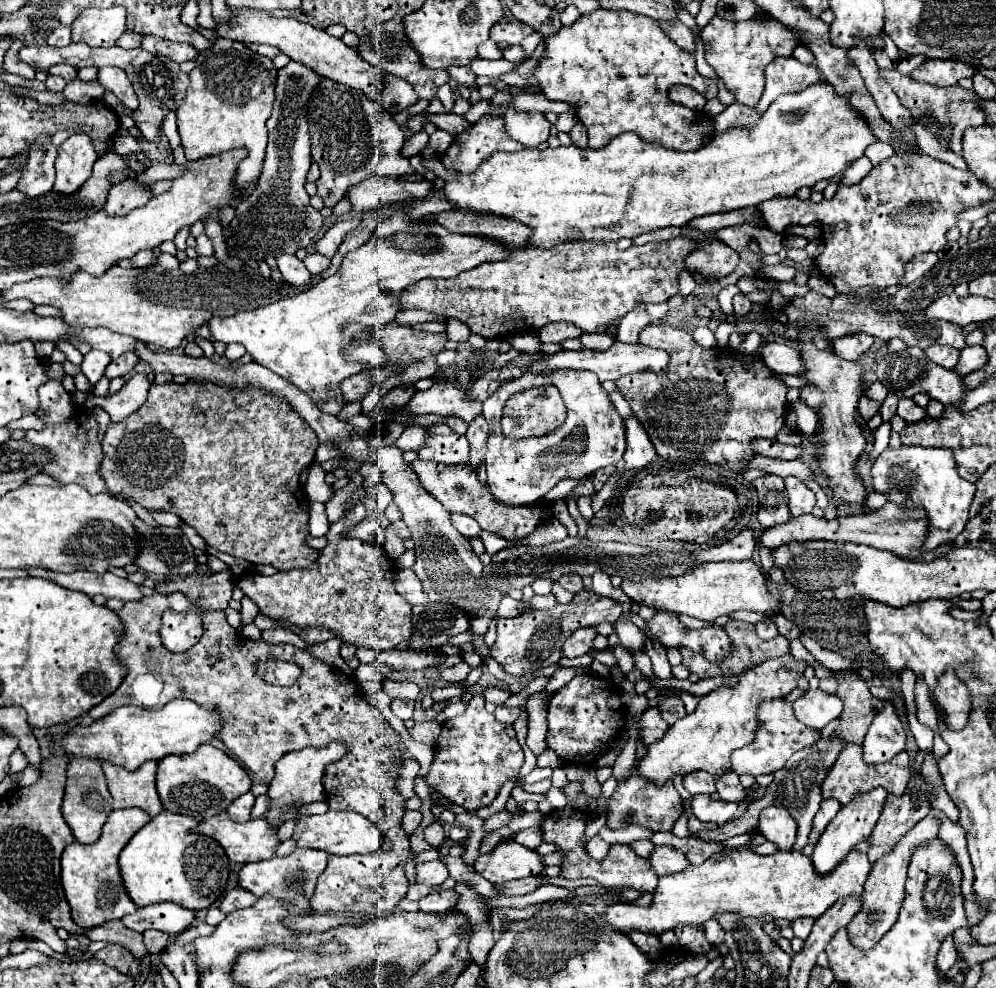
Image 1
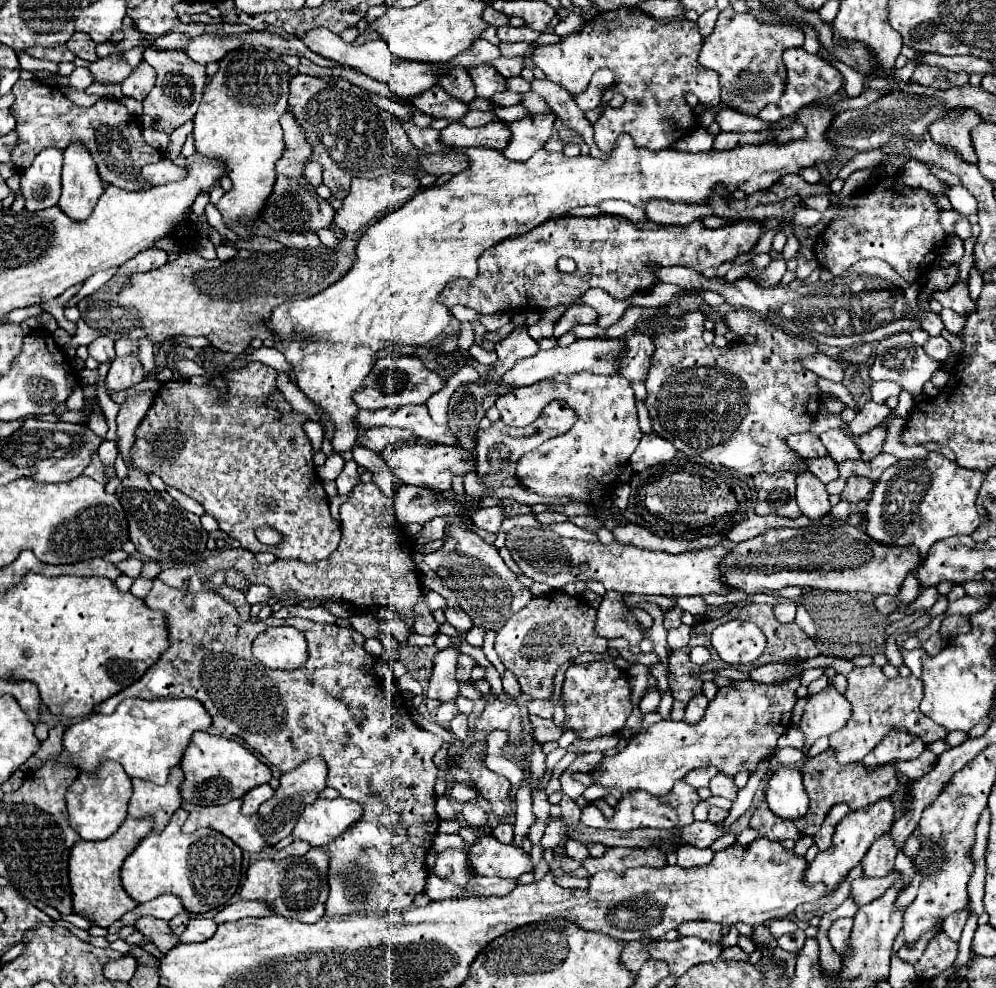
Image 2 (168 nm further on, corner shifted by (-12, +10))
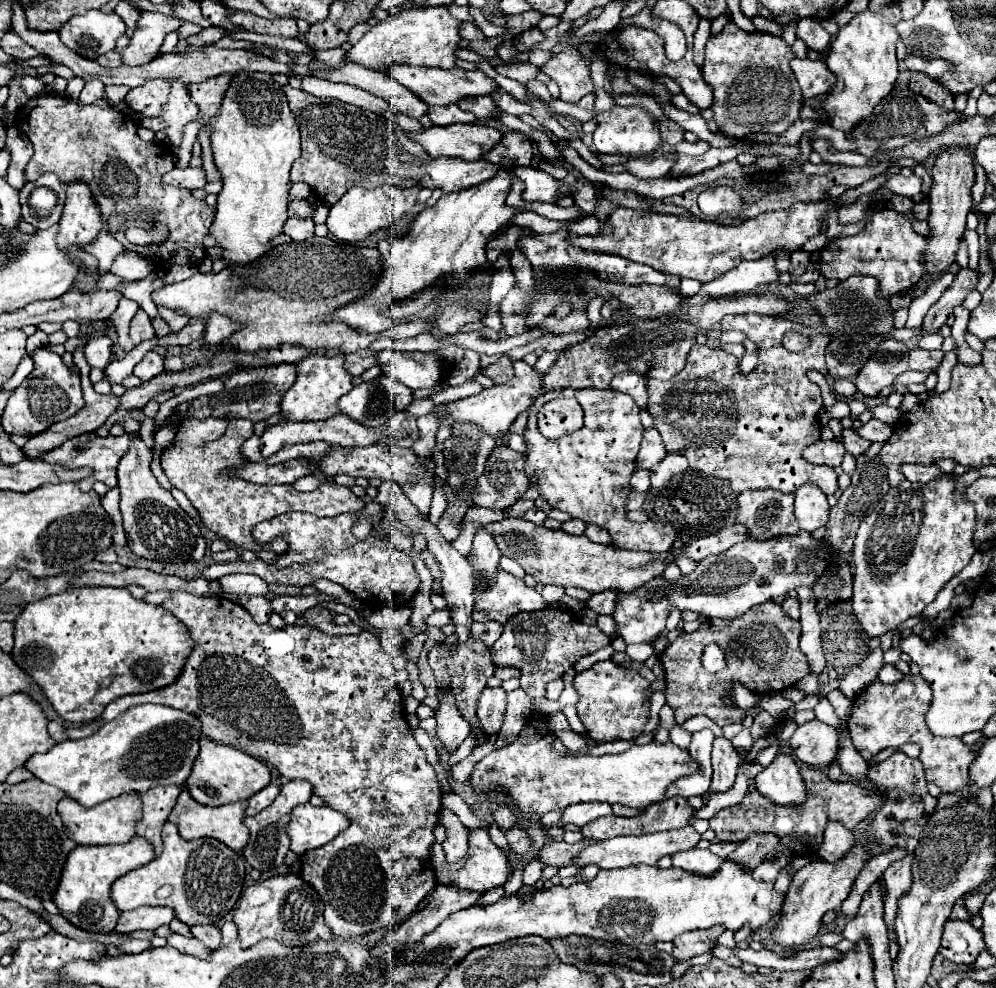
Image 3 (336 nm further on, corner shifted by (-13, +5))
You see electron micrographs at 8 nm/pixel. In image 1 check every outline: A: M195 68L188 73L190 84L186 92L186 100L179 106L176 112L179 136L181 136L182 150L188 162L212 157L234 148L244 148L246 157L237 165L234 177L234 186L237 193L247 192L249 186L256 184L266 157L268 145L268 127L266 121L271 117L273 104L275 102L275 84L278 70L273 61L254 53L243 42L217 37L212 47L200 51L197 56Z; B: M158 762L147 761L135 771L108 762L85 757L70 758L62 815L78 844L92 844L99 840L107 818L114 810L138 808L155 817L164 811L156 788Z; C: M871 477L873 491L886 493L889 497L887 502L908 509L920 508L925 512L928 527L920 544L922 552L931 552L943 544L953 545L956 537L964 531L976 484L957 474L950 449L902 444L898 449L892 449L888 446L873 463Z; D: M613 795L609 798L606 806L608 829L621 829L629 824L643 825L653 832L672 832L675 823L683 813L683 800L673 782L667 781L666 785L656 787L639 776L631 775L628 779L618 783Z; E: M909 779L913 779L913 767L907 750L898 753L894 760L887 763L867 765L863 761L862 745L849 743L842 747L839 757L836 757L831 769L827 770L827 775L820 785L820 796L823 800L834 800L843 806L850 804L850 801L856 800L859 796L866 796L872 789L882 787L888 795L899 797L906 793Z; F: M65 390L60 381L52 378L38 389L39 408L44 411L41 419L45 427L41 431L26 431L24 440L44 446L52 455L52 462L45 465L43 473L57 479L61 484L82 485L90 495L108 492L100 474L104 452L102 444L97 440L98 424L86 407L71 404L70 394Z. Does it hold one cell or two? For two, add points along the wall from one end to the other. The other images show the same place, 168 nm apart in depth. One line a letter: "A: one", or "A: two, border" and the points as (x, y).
A: one
B: two, border (101, 762), (100, 765), (112, 797), (111, 805), (113, 810)
C: one
D: one
E: one
F: one

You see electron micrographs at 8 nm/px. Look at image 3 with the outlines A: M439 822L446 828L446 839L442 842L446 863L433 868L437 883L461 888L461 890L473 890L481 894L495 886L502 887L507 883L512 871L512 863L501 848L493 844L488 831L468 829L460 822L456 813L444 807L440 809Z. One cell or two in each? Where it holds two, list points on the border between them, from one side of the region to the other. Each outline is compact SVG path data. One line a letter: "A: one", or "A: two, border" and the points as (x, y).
A: two, border (470, 830), (466, 853), (457, 861), (446, 863)

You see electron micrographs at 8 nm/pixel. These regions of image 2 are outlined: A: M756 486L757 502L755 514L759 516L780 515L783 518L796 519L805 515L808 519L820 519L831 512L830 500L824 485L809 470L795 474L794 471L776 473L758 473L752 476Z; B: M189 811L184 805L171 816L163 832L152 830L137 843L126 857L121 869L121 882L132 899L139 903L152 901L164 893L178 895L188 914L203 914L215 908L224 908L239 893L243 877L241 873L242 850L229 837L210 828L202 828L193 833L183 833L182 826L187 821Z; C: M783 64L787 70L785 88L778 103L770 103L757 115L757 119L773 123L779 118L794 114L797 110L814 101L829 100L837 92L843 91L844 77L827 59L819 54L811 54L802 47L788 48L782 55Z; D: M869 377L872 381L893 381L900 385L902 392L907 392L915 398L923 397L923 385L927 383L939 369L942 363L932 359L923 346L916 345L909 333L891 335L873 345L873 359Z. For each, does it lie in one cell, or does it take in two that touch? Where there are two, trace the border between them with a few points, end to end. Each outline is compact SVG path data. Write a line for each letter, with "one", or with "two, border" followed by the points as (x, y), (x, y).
A: two, border (796, 474), (795, 502), (802, 514)
B: one
C: one
D: one

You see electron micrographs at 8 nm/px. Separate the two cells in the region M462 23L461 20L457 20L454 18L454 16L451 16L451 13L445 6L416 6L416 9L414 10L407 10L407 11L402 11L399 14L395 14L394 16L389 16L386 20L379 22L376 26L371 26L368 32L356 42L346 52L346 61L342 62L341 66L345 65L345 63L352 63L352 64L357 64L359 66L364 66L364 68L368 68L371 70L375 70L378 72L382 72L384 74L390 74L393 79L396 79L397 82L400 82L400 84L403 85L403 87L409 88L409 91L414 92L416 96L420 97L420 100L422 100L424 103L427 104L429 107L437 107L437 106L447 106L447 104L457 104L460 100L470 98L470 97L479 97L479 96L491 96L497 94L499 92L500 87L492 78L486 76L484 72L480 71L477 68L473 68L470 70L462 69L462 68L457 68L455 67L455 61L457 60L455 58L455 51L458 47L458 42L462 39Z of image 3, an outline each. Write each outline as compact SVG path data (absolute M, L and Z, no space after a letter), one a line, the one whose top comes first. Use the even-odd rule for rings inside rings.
M416 6L414 10L402 11L394 16L390 15L389 18L379 22L376 26L371 26L368 32L346 52L346 61L342 62L341 66L345 63L352 63L384 74L389 74L391 66L394 64L450 70L455 67L457 60L454 54L458 42L462 39L461 28L461 20L451 16L445 6Z
M394 64L391 66L389 74L393 79L396 79L397 82L400 82L403 87L409 88L409 91L412 91L416 96L419 96L420 100L429 107L457 104L460 100L470 97L493 97L500 89L492 78L486 76L484 72L477 68L466 70L454 67L450 68L450 70L444 70L441 68L425 68L408 66L405 64Z

